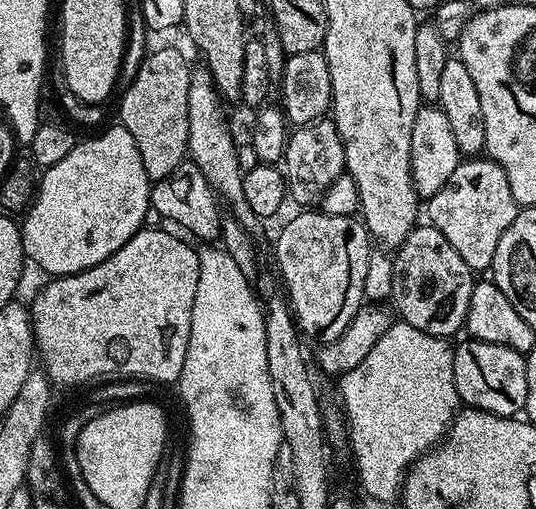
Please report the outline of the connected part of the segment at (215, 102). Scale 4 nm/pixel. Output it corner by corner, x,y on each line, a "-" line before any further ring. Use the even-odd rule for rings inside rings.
199,66
198,67
194,67
192,69
192,76
191,76
191,82
188,85
188,146
189,146
189,153
188,155
190,156
190,159
196,164
196,166
200,169
201,172
203,172
203,176
205,179
207,179
207,181
211,184
213,190
225,201
225,199
227,200
229,206
227,206
228,211
230,212
230,214
232,214
233,216
235,216
236,218
236,222
243,227
246,231
248,231
249,233
255,234
258,233
258,229
260,228
260,226
263,226
261,219
259,219
257,216
255,216
255,212
254,212
254,208
252,206
252,203
249,202
246,198
246,193
243,192
243,178
244,178
244,173
241,171
241,168
239,166
239,162
238,162
238,154
237,154
237,150
238,150
238,143
237,140
234,140
232,134
231,134
231,130
227,124
227,120
225,118
225,114
224,112
221,110
221,105
223,105
223,99
221,97
221,95
219,95
217,88
214,84
214,80
212,80
212,75
211,73
208,71
208,69
205,66

